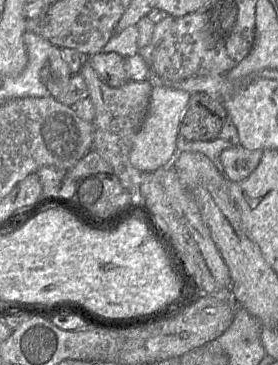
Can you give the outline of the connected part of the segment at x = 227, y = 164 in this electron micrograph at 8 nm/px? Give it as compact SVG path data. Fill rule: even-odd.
M234 145L220 155L224 176L238 182L246 179L259 165L262 158L261 150L248 150L241 145Z

